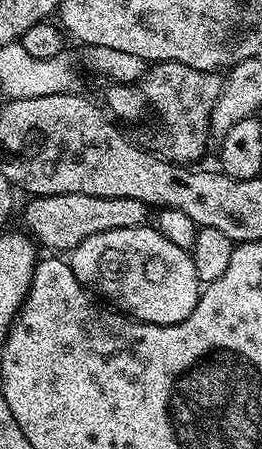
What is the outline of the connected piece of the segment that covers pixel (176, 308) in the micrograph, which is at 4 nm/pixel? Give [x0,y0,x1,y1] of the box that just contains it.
[68,224,200,325]

